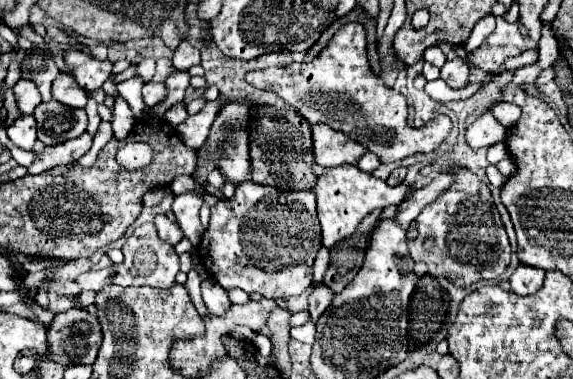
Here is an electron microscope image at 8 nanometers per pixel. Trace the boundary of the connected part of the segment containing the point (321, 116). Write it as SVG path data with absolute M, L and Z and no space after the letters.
M346 23L340 27L310 63L250 71L246 81L258 89L274 91L308 123L324 123L344 135L354 133L352 139L372 151L380 163L400 161L414 153L430 153L446 139L452 127L450 119L444 115L438 115L420 129L406 123L408 103L402 93L386 87L384 81L372 73L366 55L366 33L360 23Z

